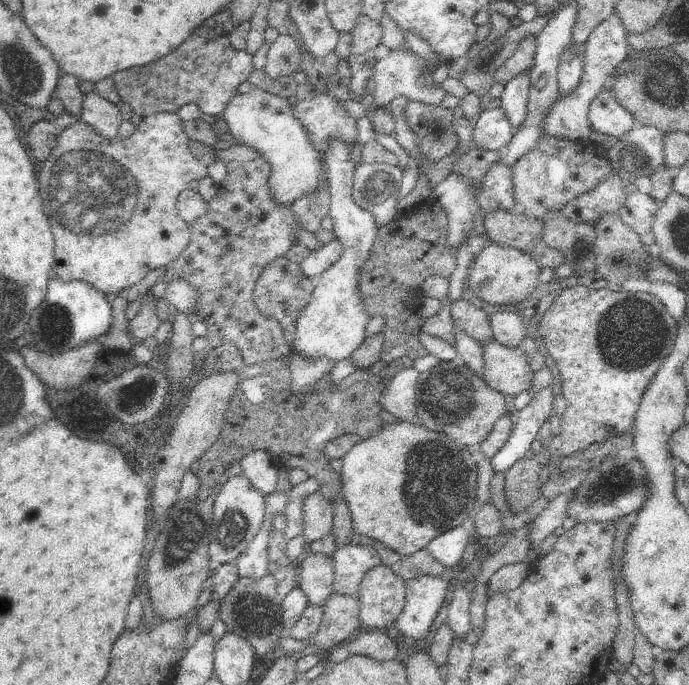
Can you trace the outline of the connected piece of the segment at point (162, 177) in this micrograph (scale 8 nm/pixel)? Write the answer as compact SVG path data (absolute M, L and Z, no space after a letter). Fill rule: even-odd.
M162 111L143 117L130 138L118 134L107 139L92 126L77 120L57 138L50 156L38 167L38 186L44 214L54 226L54 264L51 276L63 280L84 281L104 296L140 282L150 270L167 266L189 243L190 231L177 213L178 195L192 180L208 176L208 167L192 153L193 143L184 132L178 113Z

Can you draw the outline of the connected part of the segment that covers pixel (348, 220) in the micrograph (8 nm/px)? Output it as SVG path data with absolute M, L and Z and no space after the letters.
M328 140L325 156L329 192L329 215L333 221L333 233L342 242L342 257L317 279L310 303L300 312L296 322L293 349L308 358L330 358L338 363L349 357L366 339L366 326L371 320L366 304L358 294L359 271L370 258L378 231L370 211L360 209L352 199L354 174L358 166L352 159L352 144L344 140Z

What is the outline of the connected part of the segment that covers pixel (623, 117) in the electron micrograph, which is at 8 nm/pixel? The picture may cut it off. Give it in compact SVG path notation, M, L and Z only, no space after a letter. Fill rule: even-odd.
M603 88L590 104L588 119L591 131L603 133L614 140L637 127L634 116L616 102L614 94L607 88Z

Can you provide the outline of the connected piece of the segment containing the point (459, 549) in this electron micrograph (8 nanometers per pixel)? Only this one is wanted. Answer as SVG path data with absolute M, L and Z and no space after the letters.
M459 525L457 528L434 538L425 548L444 567L457 568L468 546L470 533Z

